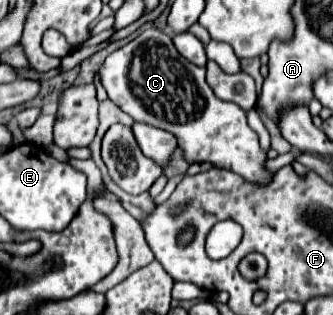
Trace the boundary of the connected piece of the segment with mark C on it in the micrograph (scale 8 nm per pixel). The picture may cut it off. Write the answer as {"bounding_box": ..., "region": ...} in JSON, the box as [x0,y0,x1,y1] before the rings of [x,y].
{"bounding_box":[99,27,269,183],"region":[[[157,27],[145,29],[125,47],[113,51],[99,69],[103,87],[113,103],[127,111],[135,121],[171,131],[179,139],[191,163],[215,163],[247,181],[267,183],[269,173],[263,169],[267,159],[259,147],[257,133],[247,125],[247,113],[235,105],[221,101],[205,83],[205,67],[197,67],[183,59],[173,39]]]}

